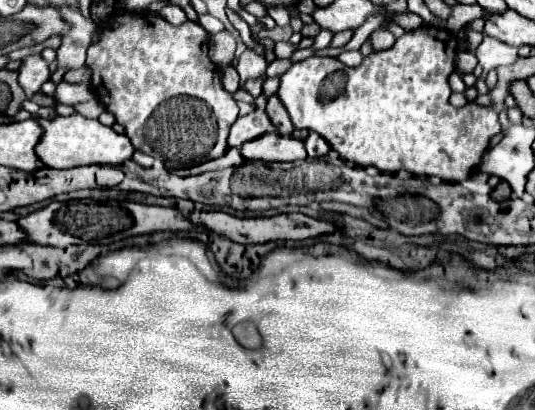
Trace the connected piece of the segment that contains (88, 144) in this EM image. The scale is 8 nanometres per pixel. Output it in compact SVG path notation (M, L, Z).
M81 114L71 116L55 116L51 120L47 118L35 118L41 128L43 136L35 148L39 160L49 168L73 168L73 166L89 166L89 164L111 164L119 166L133 154L133 144L125 134L117 134L109 126L101 126L99 120L85 118Z

